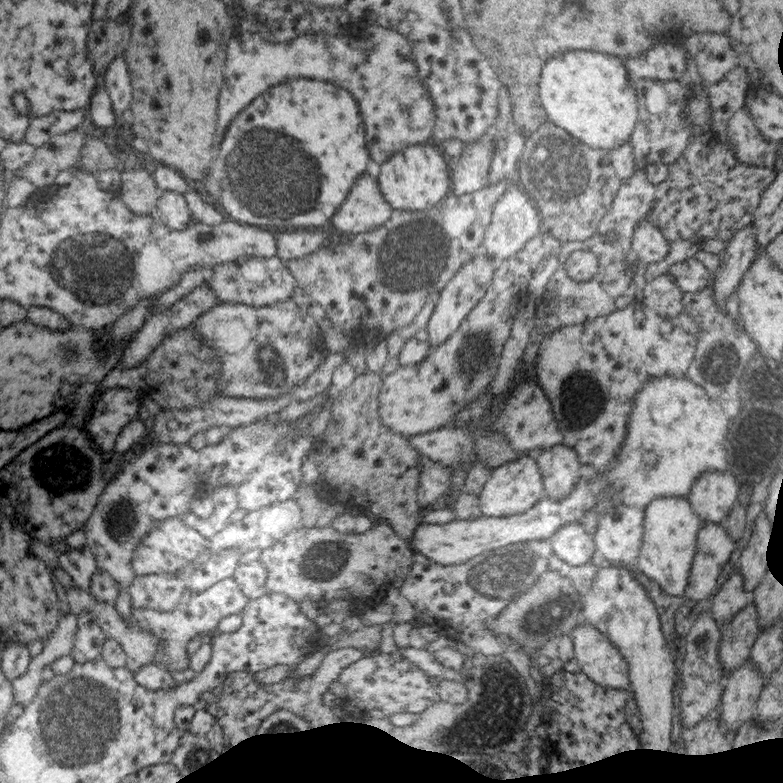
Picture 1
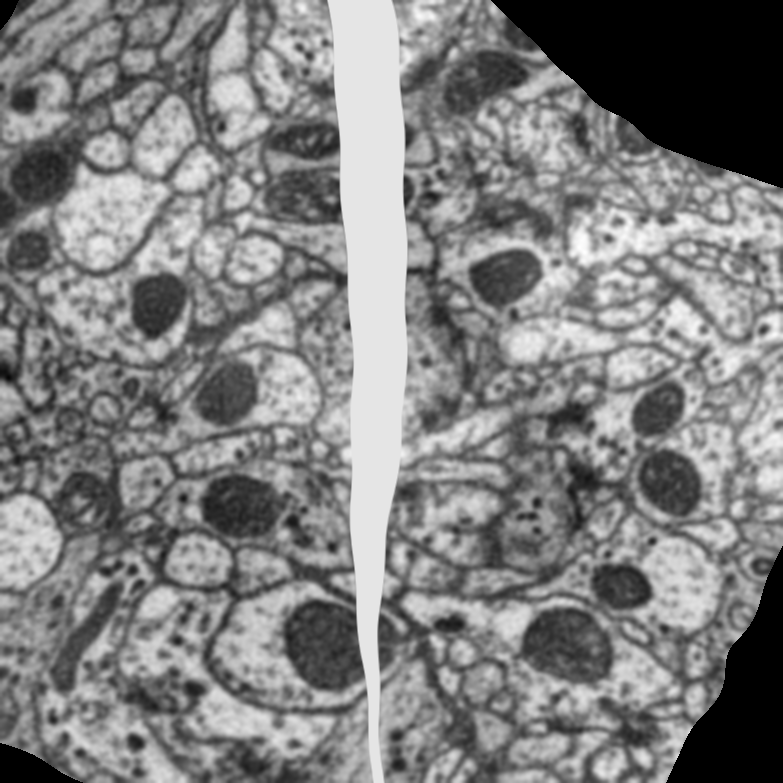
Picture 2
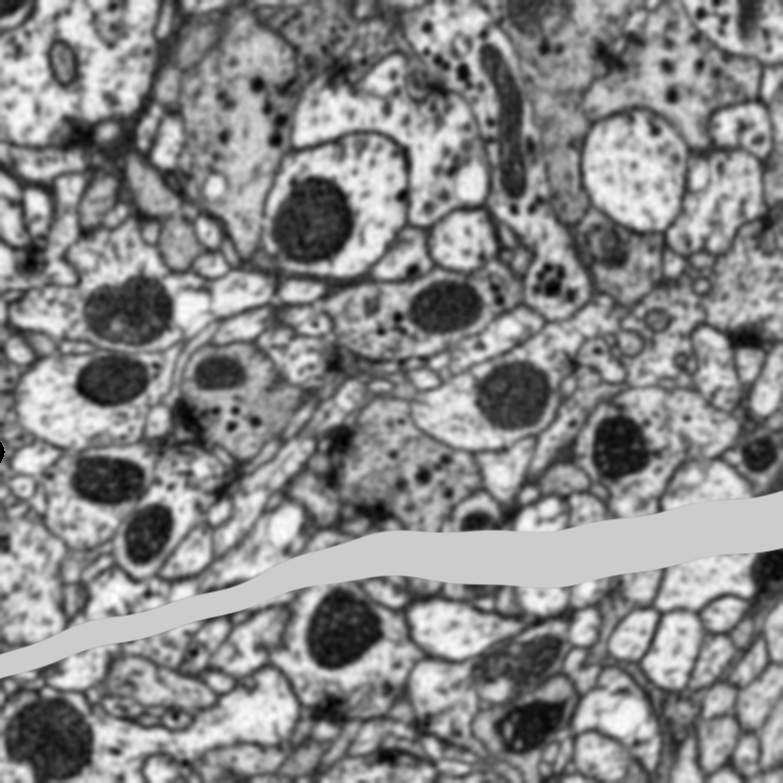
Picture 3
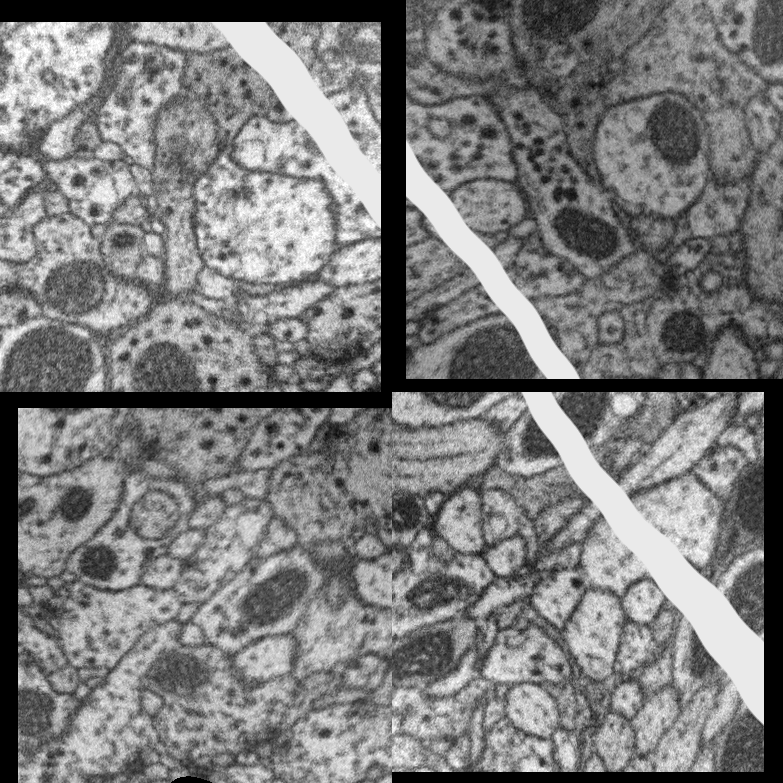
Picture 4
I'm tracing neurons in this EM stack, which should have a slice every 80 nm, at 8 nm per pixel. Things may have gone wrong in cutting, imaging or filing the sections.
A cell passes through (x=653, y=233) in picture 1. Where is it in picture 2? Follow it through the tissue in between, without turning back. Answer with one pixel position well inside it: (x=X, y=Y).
(x=41, y=341)

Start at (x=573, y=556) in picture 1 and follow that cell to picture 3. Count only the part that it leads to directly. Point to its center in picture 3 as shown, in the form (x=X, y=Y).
(x=586, y=624)

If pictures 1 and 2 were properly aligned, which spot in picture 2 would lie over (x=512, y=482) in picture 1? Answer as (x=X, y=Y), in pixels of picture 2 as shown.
(x=249, y=267)

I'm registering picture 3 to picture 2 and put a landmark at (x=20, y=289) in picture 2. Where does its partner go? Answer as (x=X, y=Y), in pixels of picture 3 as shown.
(x=752, y=415)

